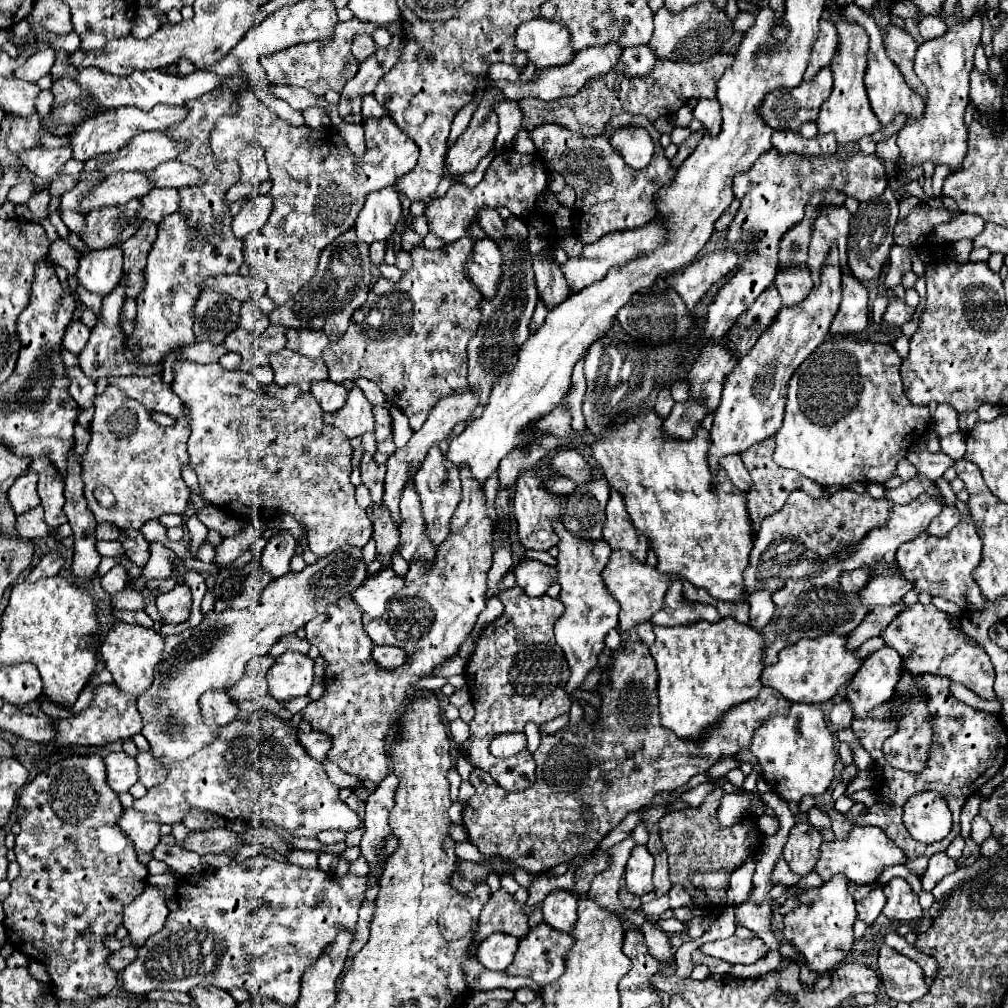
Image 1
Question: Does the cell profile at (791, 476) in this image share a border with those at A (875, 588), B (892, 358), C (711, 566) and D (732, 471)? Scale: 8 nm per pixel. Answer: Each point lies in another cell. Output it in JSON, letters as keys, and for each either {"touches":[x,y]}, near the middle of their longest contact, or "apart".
{"A":"apart","B":{"touches":[795,470]},"C":{"touches":[749,514]},"D":{"touches":[748,473]}}

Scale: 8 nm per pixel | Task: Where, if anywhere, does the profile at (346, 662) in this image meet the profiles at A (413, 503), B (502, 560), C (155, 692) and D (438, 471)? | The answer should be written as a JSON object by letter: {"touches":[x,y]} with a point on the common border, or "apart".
{"A":{"touches":[425,558]},"B":{"touches":[486,577]},"C":{"touches":[325,608]},"D":{"touches":[454,510]}}

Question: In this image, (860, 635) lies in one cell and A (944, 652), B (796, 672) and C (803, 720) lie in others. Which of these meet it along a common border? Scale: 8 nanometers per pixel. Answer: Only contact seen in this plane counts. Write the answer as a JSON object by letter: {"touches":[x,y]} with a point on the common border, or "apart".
{"A":{"touches":[889,623]},"B":{"touches":[850,643]},"C":"apart"}

